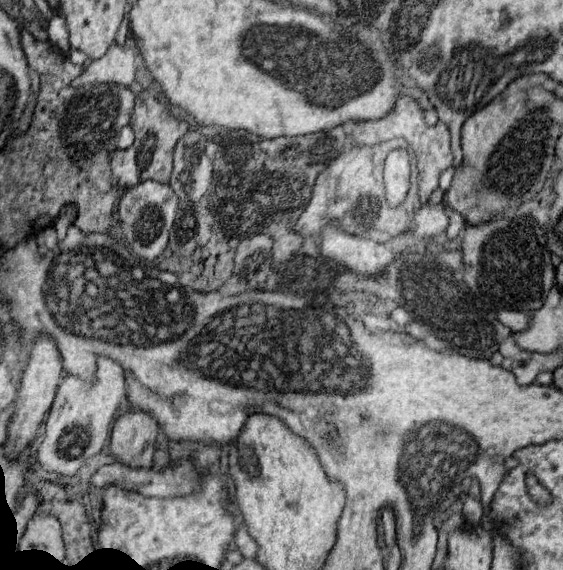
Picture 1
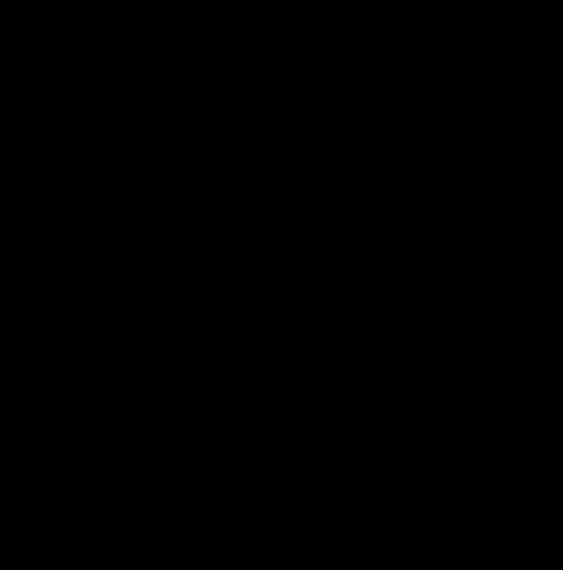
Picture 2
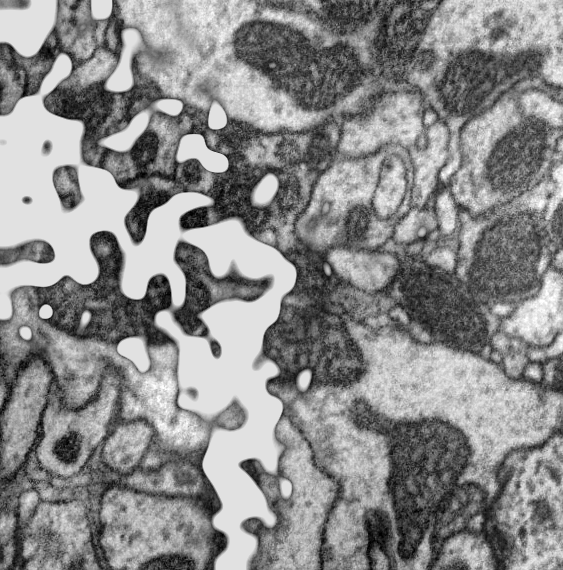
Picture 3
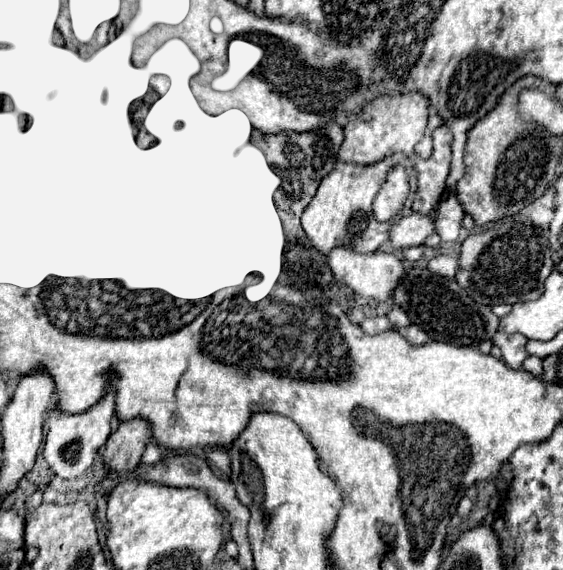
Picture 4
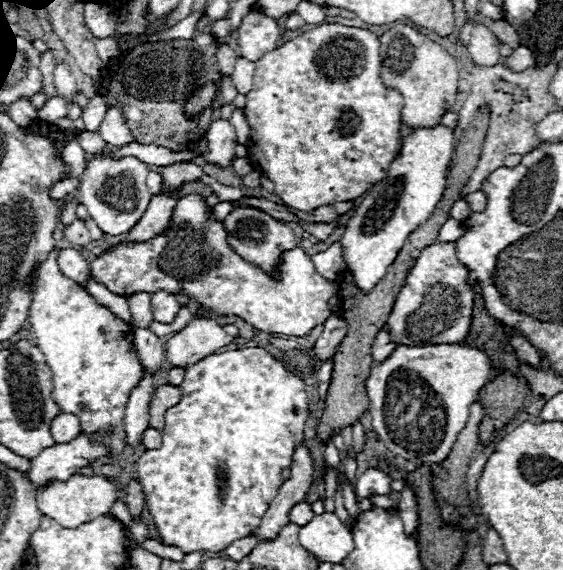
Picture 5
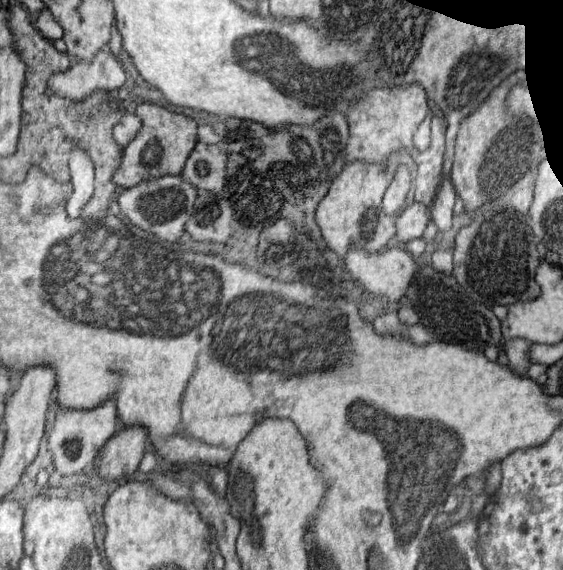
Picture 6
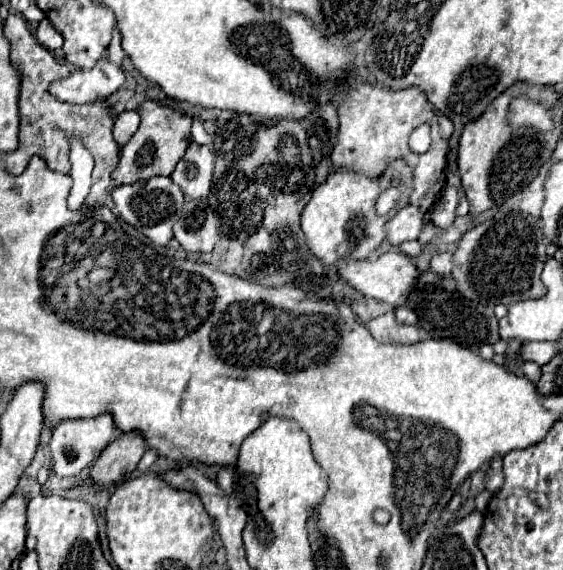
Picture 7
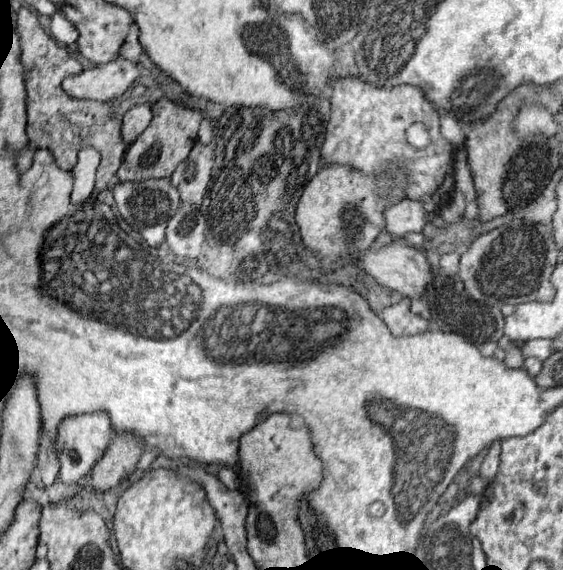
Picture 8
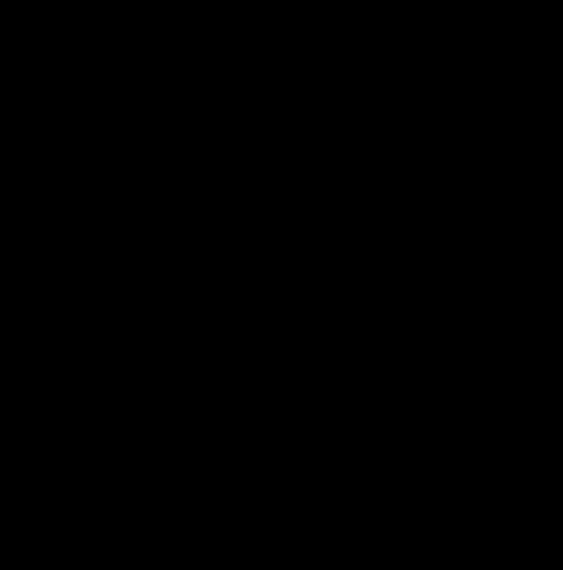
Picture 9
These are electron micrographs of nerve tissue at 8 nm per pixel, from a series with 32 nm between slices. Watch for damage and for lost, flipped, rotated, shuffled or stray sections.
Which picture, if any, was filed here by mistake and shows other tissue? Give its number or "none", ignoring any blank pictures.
5

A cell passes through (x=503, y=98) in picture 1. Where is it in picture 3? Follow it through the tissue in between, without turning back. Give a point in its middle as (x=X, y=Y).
(x=503, y=153)

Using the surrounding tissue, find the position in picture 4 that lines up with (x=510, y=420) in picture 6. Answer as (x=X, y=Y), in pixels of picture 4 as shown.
(x=510, y=413)

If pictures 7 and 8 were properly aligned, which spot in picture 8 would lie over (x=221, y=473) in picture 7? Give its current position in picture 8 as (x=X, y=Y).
(x=219, y=467)

